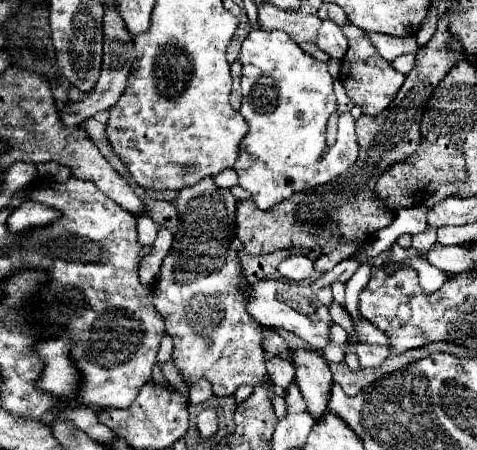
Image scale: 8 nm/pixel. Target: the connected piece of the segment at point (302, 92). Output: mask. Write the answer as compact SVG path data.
M253 28L247 34L247 38L241 44L239 60L243 64L243 72L241 72L243 104L239 112L245 118L249 132L239 144L239 158L233 168L239 176L239 186L251 192L253 202L261 210L275 206L277 202L289 198L295 192L331 182L339 174L349 170L353 162L357 162L359 146L357 146L357 136L355 136L355 120L349 112L339 114L335 144L329 146L325 140L327 122L331 114L337 112L337 102L333 94L333 78L327 72L325 62L303 52L301 46L297 46L297 42L293 42L285 32L261 30L261 28Z

